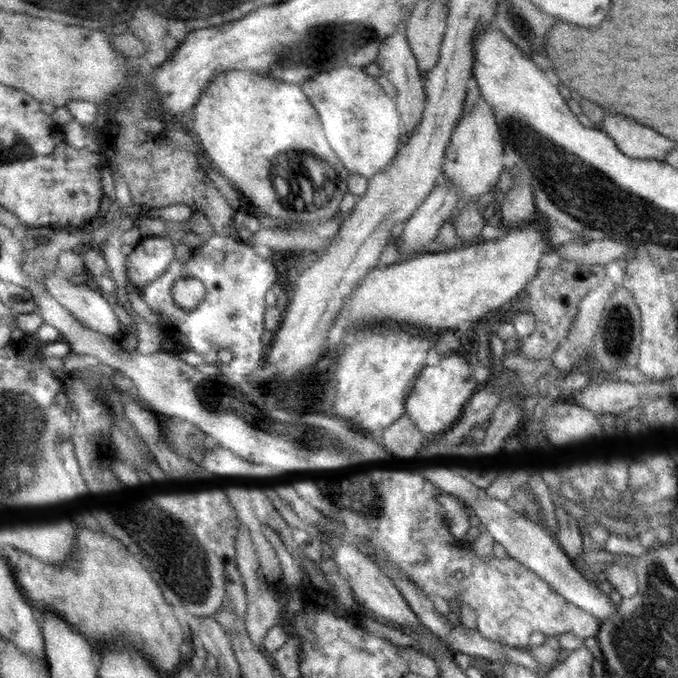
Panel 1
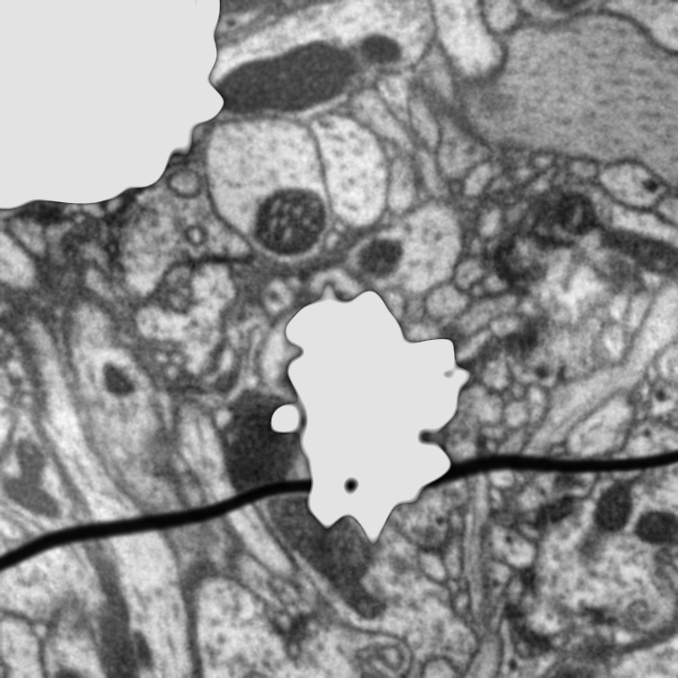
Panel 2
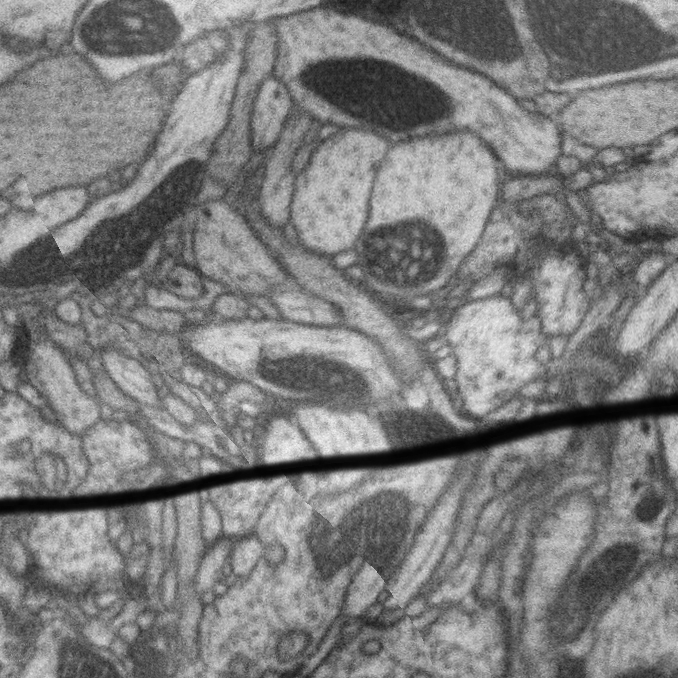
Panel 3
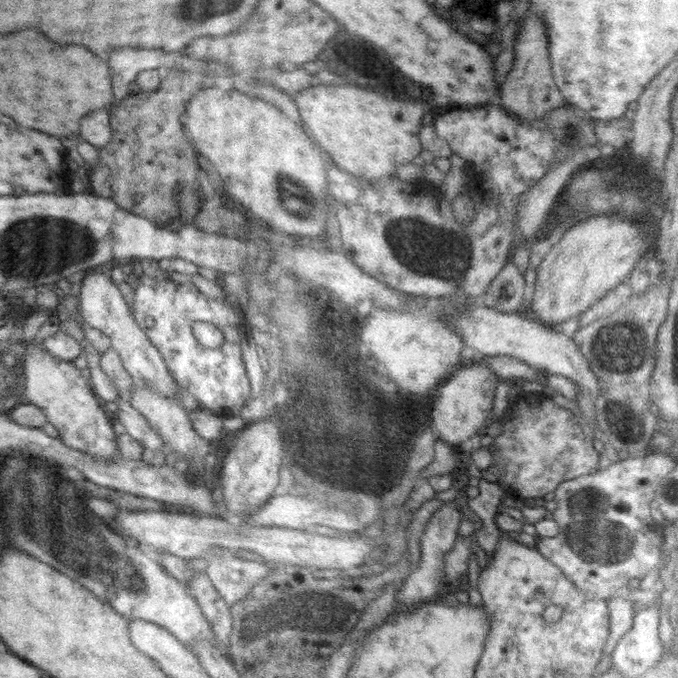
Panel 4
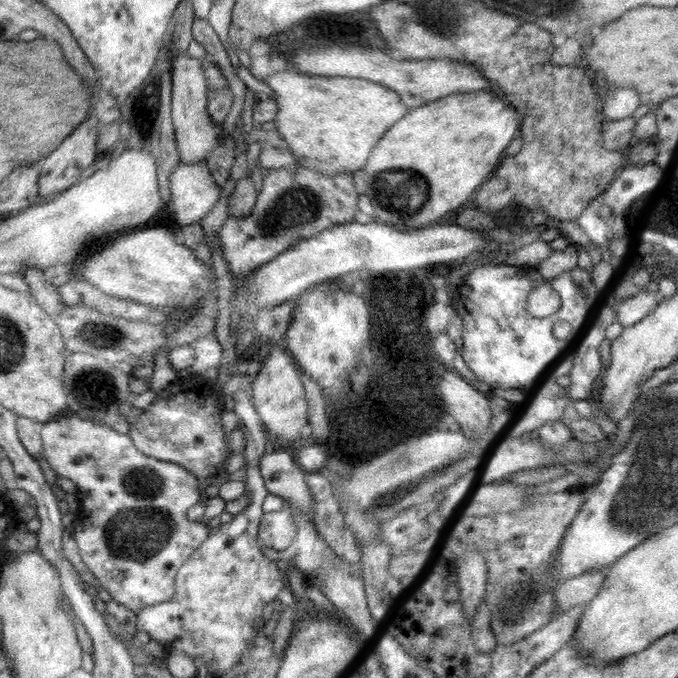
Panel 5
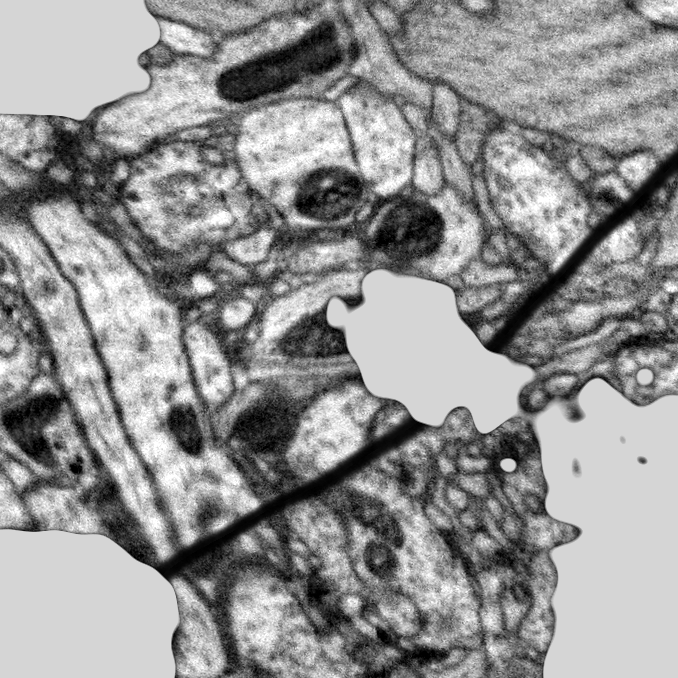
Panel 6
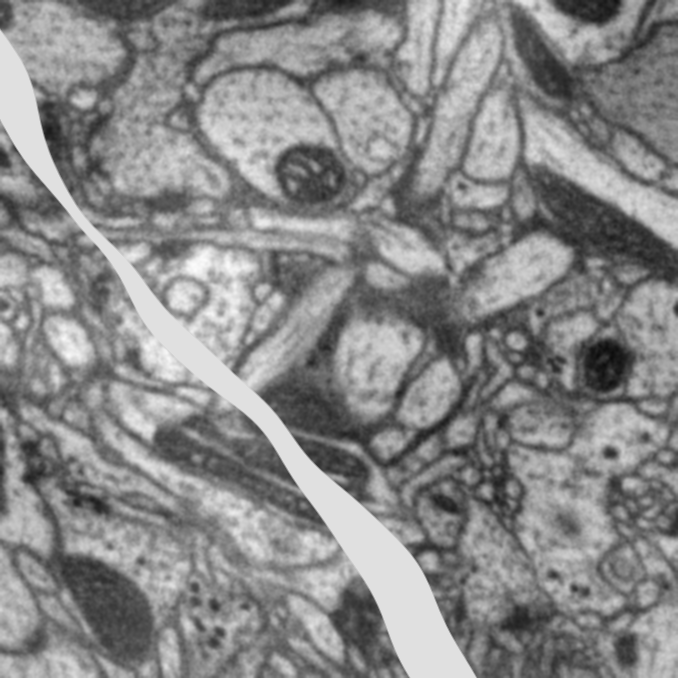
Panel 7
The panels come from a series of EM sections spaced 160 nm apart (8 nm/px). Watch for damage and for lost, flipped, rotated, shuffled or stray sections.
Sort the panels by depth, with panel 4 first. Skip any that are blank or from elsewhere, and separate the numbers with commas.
4, 5, 7, 1, 3, 2, 6

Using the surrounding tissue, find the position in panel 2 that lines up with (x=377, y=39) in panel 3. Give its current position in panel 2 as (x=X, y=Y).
(x=314, y=27)

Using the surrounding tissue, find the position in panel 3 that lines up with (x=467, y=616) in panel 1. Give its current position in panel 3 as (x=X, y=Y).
(x=248, y=671)

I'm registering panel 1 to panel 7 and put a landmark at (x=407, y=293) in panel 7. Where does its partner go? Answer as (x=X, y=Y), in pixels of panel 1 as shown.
(x=412, y=282)

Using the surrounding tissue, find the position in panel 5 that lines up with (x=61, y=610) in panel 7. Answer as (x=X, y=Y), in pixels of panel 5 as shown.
(x=587, y=593)

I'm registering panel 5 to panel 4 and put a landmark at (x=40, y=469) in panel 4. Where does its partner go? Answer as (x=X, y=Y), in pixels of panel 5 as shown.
(x=660, y=449)

